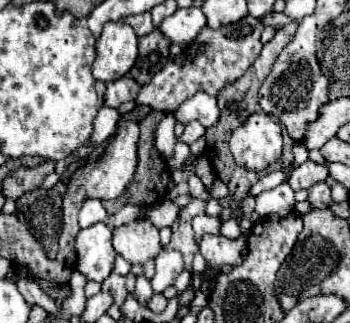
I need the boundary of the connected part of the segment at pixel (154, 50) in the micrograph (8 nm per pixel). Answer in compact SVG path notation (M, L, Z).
M153 30L147 36L139 38L139 60L129 70L129 78L133 78L139 86L145 86L151 82L151 78L167 64L169 58L169 42L159 34L159 30Z

